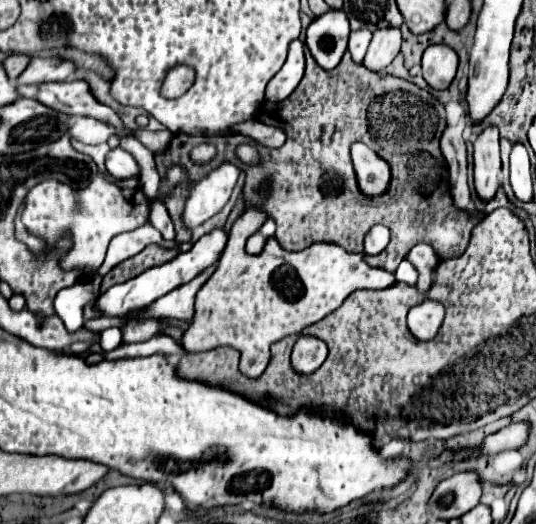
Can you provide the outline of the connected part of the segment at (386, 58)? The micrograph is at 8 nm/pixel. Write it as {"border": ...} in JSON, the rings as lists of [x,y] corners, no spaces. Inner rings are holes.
{"border":[[[386,27],[374,31],[374,37],[370,41],[368,53],[364,57],[364,65],[372,71],[384,71],[386,65],[400,53],[400,29],[398,27]]]}

